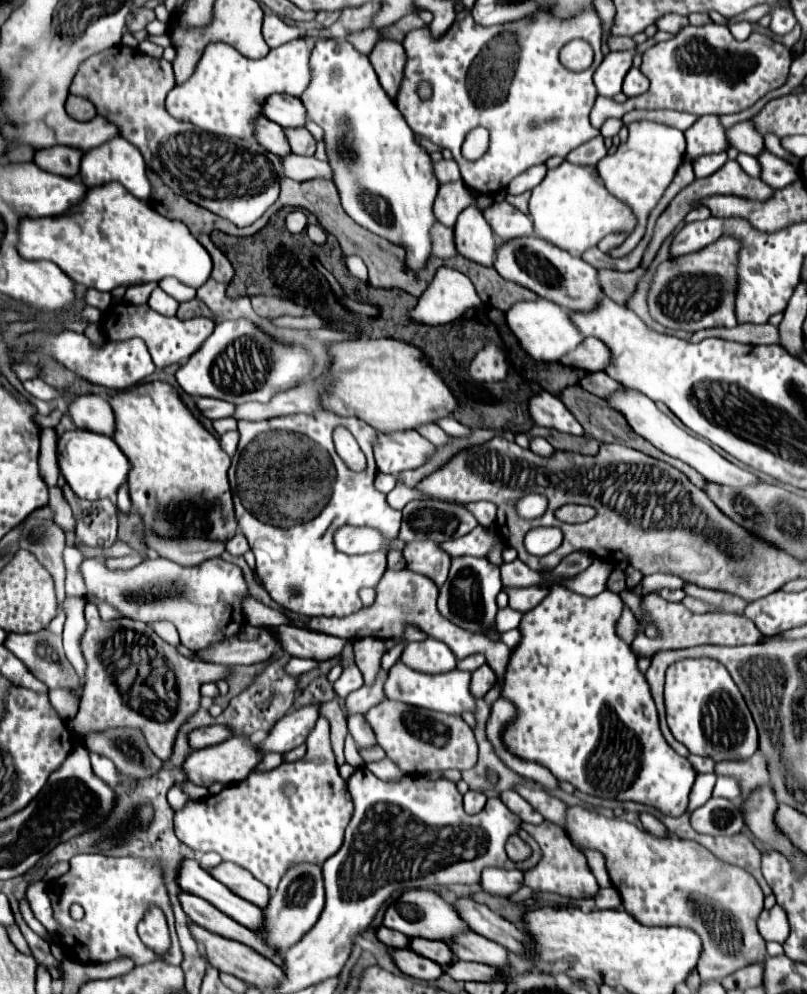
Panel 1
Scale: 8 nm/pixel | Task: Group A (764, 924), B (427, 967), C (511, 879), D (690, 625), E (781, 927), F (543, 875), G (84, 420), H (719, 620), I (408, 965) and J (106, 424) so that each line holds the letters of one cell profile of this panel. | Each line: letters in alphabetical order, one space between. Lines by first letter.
A E
B I
C
D H
F
G J

